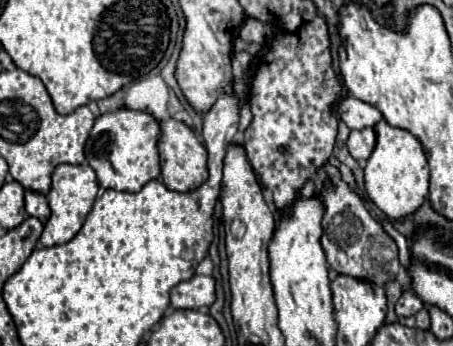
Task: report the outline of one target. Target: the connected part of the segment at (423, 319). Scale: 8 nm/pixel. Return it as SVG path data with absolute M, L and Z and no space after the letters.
M422 308L418 314L414 314L414 316L406 318L406 320L404 320L404 324L406 324L406 326L410 326L410 328L422 328L422 330L428 330L428 328L430 328L428 310L426 310L426 308Z

